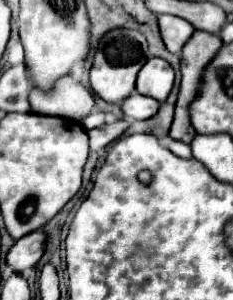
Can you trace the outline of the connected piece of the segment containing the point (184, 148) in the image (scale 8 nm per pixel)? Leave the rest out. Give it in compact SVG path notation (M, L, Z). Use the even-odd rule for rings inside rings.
M169 137L161 139L163 145L167 145L175 155L179 155L181 159L189 159L191 157L191 147L187 143L179 143L179 141L171 141Z

